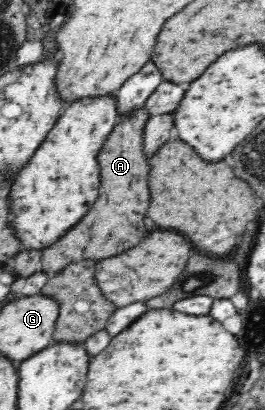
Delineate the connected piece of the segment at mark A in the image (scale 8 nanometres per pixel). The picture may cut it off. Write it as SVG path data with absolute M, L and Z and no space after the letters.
M144 105L129 111L127 115L123 115L123 119L116 122L107 142L99 149L99 197L86 215L83 215L63 237L59 237L53 245L43 250L43 270L50 276L67 267L69 263L81 259L100 261L119 255L147 237L149 231L143 221L149 207L149 163L144 150L144 127L150 117Z

